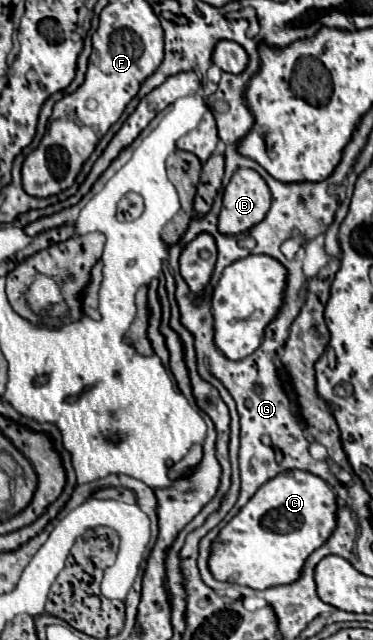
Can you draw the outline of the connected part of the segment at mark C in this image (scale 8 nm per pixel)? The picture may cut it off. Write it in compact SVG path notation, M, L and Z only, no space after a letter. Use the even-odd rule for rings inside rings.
M303 470L277 474L261 486L247 506L213 542L209 568L215 580L265 590L299 580L307 558L337 528L337 496L319 476Z

